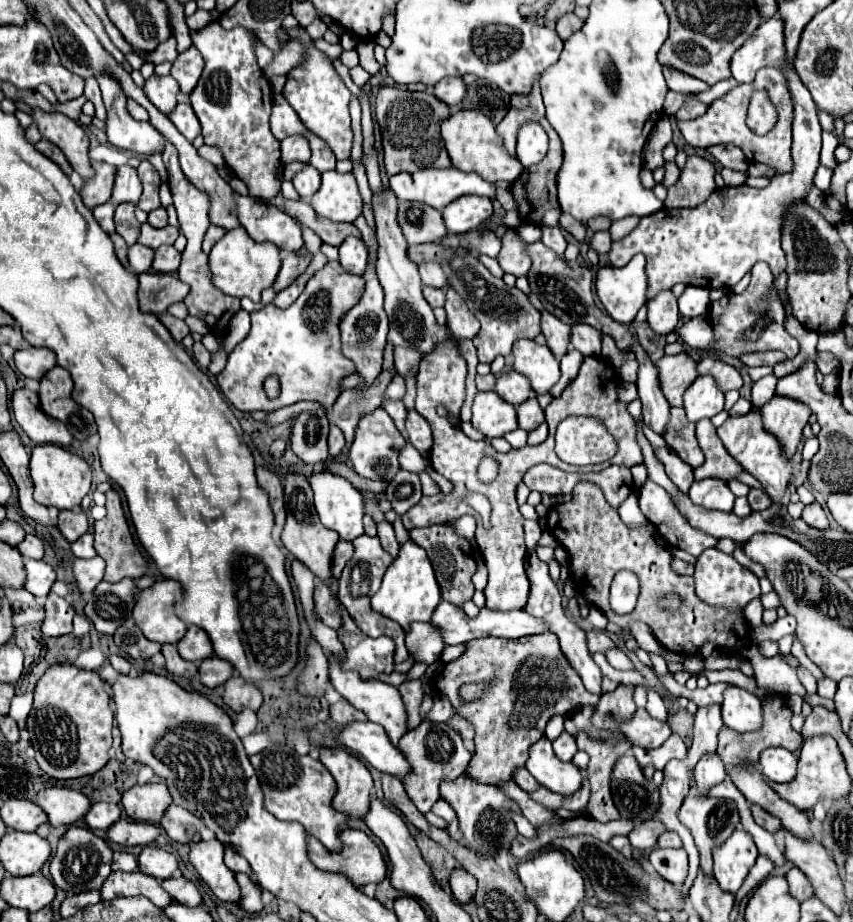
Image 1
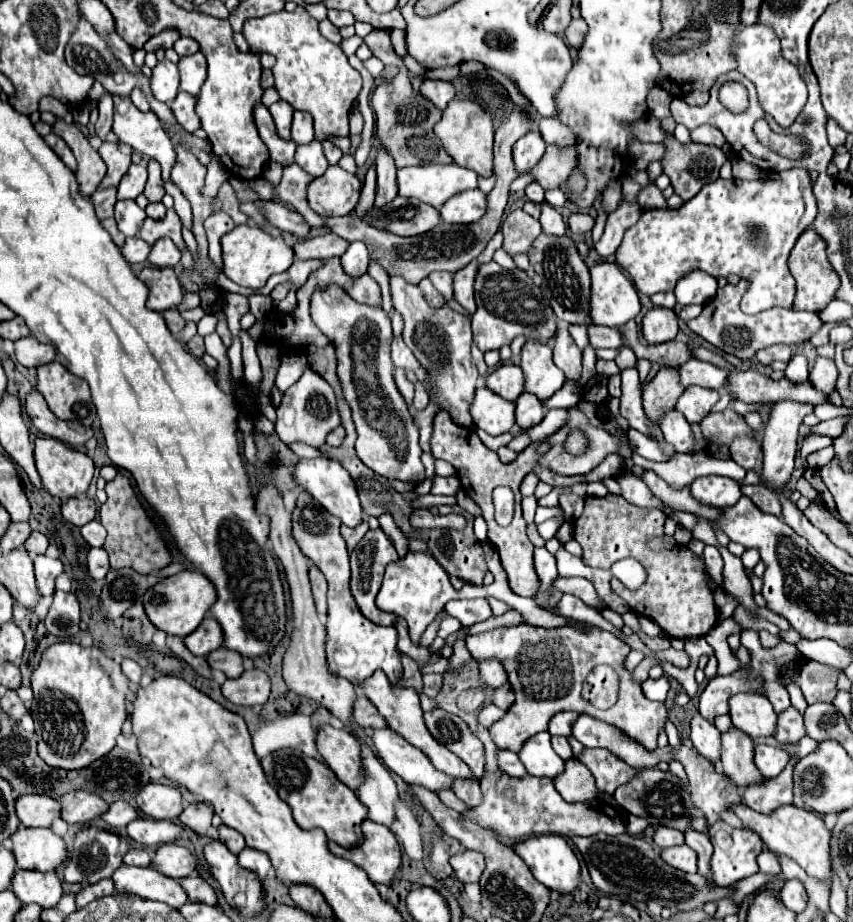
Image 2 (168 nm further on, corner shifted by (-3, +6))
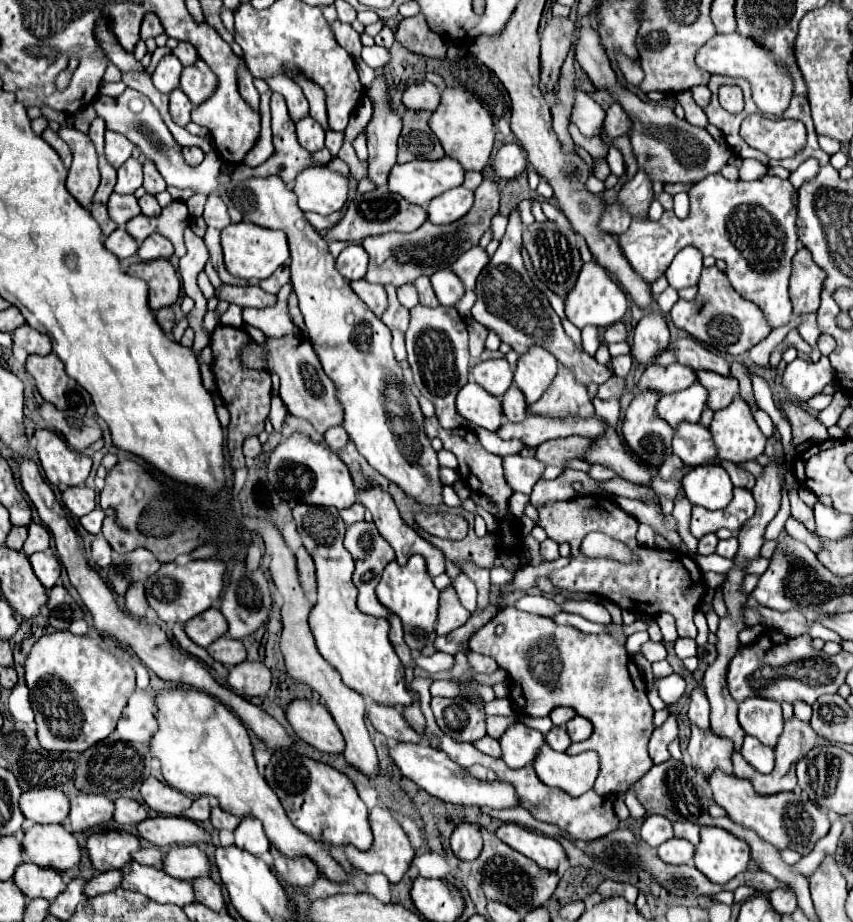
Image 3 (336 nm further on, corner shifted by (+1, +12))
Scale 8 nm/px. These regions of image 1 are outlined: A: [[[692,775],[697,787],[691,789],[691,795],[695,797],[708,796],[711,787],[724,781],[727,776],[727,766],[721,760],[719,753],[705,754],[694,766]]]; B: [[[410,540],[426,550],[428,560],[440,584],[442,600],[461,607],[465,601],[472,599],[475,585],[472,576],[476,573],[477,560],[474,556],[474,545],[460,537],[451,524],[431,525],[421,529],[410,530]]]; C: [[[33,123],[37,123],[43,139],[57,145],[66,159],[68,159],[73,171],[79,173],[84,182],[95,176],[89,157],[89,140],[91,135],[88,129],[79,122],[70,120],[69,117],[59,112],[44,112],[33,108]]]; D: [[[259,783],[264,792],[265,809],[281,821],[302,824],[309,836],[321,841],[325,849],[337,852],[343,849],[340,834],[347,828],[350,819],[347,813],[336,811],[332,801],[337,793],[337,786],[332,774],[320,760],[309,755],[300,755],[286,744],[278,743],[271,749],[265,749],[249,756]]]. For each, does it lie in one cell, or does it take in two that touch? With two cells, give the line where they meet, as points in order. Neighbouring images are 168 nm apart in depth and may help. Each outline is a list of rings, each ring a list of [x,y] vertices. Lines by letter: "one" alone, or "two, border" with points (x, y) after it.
A: one
B: one
C: one
D: one

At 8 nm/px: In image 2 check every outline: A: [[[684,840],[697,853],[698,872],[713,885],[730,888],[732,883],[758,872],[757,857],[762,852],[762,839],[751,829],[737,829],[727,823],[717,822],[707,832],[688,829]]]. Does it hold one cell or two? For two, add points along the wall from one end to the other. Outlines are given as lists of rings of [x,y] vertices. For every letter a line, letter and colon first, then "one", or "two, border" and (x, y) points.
A: two, border (707, 832), (711, 842), (709, 864), (712, 882)

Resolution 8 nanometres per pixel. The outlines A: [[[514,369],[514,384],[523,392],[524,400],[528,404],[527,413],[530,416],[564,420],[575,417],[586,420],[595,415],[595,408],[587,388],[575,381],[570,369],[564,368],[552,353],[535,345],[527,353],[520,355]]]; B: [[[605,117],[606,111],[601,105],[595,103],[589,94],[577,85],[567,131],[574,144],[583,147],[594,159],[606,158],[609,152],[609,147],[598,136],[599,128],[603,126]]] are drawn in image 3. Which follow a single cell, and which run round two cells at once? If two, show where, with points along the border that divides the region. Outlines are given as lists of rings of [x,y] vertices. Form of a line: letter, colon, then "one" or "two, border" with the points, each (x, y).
A: two, border (560, 364), (549, 387), (538, 399), (528, 405)
B: two, border (570, 121), (583, 134), (587, 136), (597, 135)

